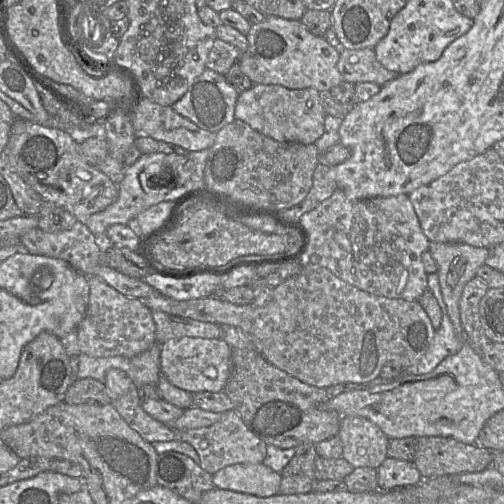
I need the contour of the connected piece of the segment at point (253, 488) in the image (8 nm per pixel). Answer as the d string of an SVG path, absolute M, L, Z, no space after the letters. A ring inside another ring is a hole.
M263 463L234 464L224 467L212 475L216 488L270 497L279 493L282 474Z

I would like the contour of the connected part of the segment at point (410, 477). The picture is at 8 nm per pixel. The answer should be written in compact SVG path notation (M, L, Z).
M387 457L377 468L378 489L392 490L420 483L423 478L412 461Z

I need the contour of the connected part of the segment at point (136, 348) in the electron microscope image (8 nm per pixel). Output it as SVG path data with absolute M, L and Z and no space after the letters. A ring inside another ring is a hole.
M89 276L89 303L77 331L80 352L90 357L134 357L156 343L156 325L151 310L143 300L129 298L105 283L101 278Z

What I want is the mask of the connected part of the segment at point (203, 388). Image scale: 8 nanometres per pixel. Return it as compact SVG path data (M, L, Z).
M183 337L160 346L160 371L170 383L192 394L221 392L231 373L232 348L221 338Z

